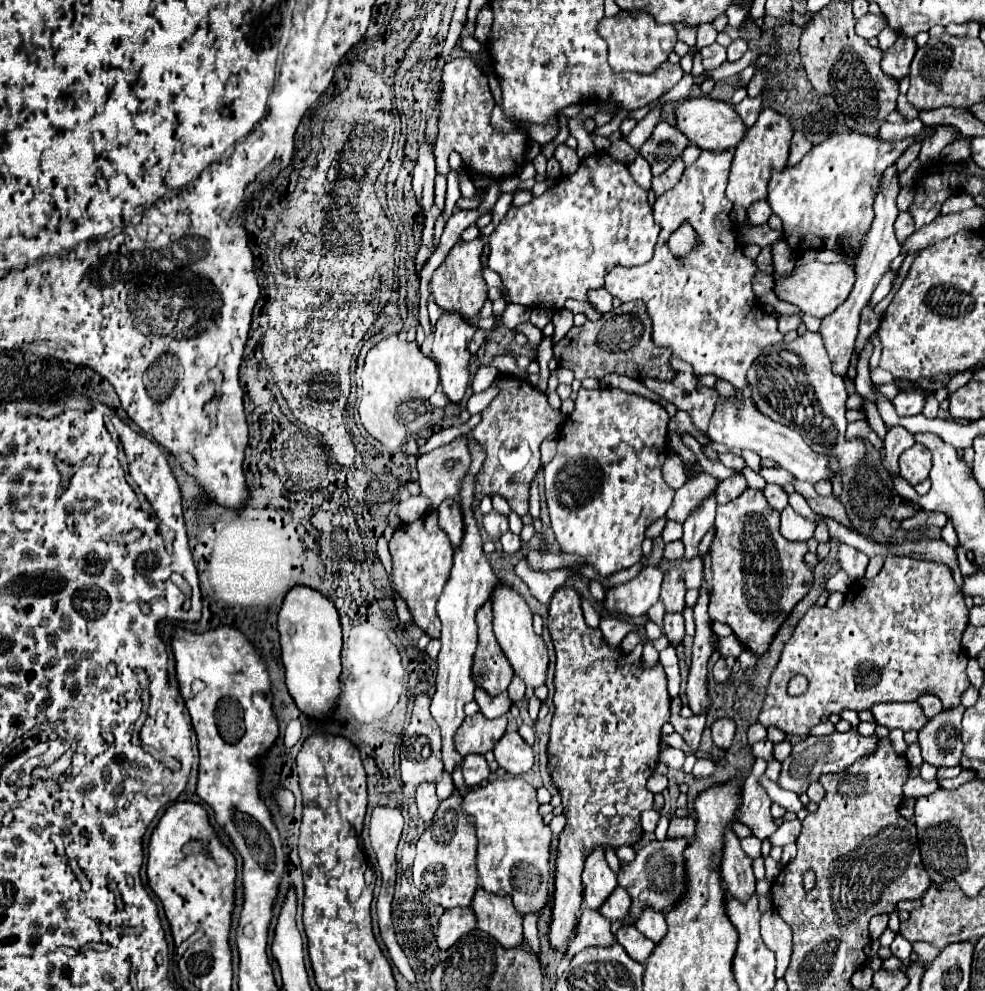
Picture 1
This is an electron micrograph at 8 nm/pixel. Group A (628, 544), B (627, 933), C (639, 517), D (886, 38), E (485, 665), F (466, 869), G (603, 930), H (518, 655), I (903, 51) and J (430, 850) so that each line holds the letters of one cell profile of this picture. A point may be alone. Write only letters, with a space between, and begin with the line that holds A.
A C
B
D
E
F J
G
H
I

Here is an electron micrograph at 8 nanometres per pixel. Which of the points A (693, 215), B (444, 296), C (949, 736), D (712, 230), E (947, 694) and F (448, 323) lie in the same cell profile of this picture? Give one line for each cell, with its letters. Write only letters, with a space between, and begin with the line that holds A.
A D
B
C
E
F

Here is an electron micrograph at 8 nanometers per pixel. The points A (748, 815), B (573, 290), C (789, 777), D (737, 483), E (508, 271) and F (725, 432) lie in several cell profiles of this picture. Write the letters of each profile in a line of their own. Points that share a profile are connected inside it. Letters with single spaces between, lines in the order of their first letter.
A
B E
C
D
F

